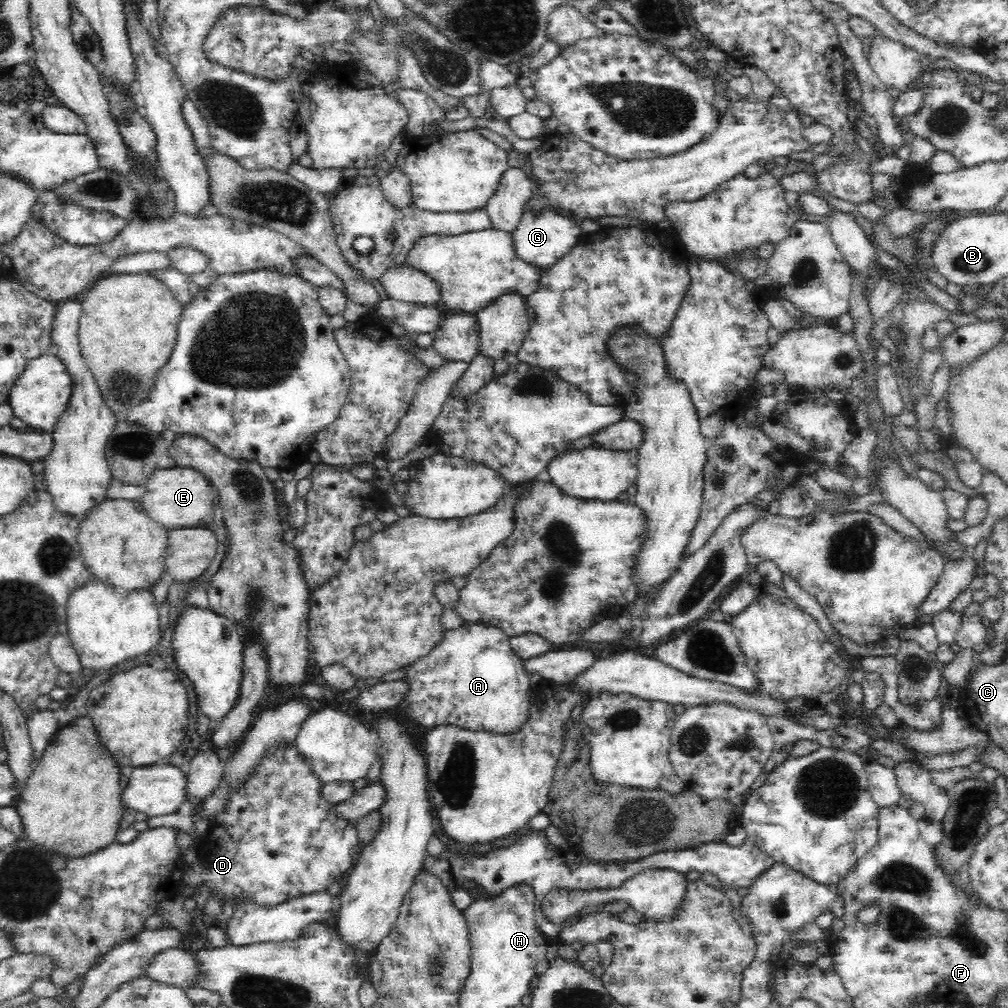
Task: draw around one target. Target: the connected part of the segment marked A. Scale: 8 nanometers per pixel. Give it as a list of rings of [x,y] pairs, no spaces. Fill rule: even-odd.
[[[466,622],[458,630],[444,630],[440,644],[430,654],[404,668],[403,680],[410,683],[410,690],[396,712],[431,731],[440,726],[456,726],[461,730],[484,731],[504,737],[520,734],[530,721],[533,687],[524,670],[525,660],[514,654],[510,639],[503,630],[484,623]]]

